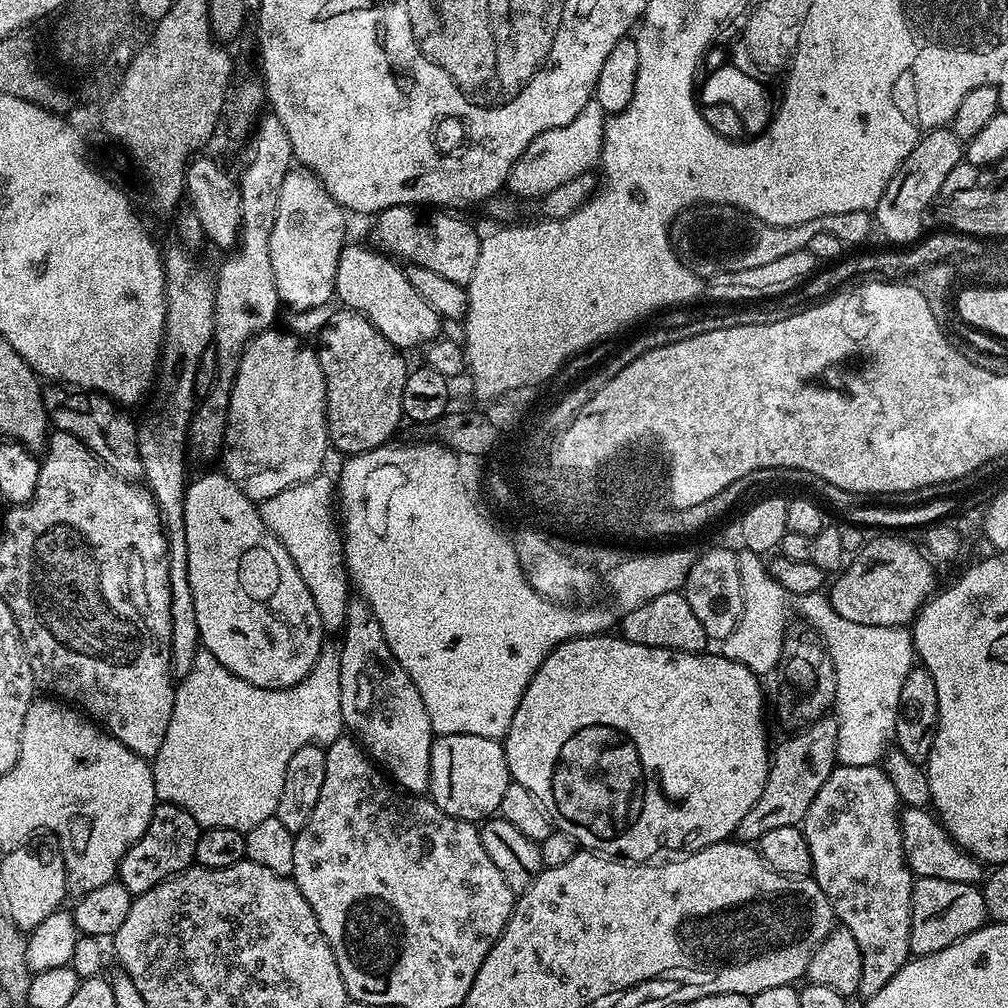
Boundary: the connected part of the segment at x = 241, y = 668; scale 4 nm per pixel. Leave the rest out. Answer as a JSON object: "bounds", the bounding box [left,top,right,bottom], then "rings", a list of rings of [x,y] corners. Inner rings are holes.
{"bounds":[184,471,326,688],"rings":[[[223,471],[204,472],[196,481],[189,483],[184,490],[184,525],[186,526],[186,550],[189,551],[189,582],[193,591],[194,609],[198,614],[198,634],[203,651],[214,654],[230,674],[242,678],[259,688],[294,687],[302,682],[318,658],[319,650],[326,644],[326,631],[318,614],[318,606],[314,606],[314,598],[310,598],[310,590],[306,590],[306,582],[302,582],[302,574],[298,574],[298,566],[290,554],[286,554],[286,546],[262,522],[257,501],[251,500]]]}

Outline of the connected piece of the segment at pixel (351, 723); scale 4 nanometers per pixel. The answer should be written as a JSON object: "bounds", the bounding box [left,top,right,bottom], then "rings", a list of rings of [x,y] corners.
{"bounds":[339,598,434,794],"rings":[[[362,598],[349,601],[347,618],[343,626],[344,640],[339,647],[340,662],[340,707],[345,727],[352,733],[369,757],[378,763],[387,775],[403,790],[410,794],[422,794],[428,789],[430,750],[434,733],[422,696],[401,663],[394,658],[392,645],[386,642],[382,626],[376,624],[370,615],[369,605]]]}

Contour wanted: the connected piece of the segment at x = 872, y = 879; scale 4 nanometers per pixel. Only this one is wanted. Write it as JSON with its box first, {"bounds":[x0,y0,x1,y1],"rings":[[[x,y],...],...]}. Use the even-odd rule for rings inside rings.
{"bounds":[802,763,914,998],"rings":[[[879,763],[870,766],[840,764],[833,768],[830,778],[826,778],[826,782],[822,782],[822,790],[818,790],[818,794],[814,794],[814,802],[810,802],[810,810],[806,810],[806,818],[802,825],[804,841],[810,850],[810,858],[812,859],[811,875],[818,882],[822,894],[826,894],[826,898],[832,907],[833,917],[843,927],[848,928],[850,934],[854,934],[854,942],[858,942],[858,950],[862,950],[862,978],[858,982],[858,993],[864,998],[878,994],[878,990],[882,990],[882,986],[886,986],[886,982],[890,982],[890,978],[894,978],[894,974],[898,974],[898,970],[902,970],[902,966],[908,963],[910,959],[910,926],[912,925],[912,885],[914,877],[904,860],[904,847],[902,846],[902,834],[900,833],[901,811],[902,805],[898,798],[898,790],[894,790],[894,782],[890,782],[890,778],[885,774]]]}

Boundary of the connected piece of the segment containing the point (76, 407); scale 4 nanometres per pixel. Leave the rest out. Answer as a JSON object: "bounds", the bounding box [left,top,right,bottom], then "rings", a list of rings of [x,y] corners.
{"bounds":[43,386,143,482],"rings":[[[48,386],[43,393],[44,408],[55,431],[74,434],[74,438],[86,445],[100,459],[100,463],[105,464],[116,476],[133,482],[143,481],[142,458],[138,454],[136,441],[138,424],[124,413],[127,411],[106,396],[73,390],[68,386]]]}

